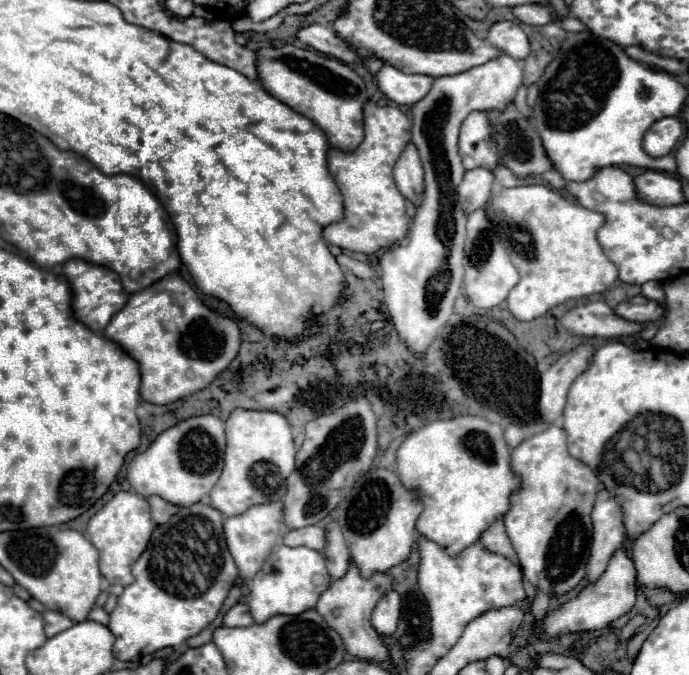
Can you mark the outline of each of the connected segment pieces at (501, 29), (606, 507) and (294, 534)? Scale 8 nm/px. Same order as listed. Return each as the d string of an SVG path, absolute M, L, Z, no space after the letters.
M496 22L496 24L492 24L486 40L492 46L500 48L504 54L512 56L514 60L522 60L530 52L528 38L516 22Z
M600 490L596 494L596 504L592 510L592 550L586 564L586 580L594 584L606 570L608 560L624 542L622 512L614 498Z
M308 526L308 528L300 528L300 530L290 530L284 536L286 546L308 546L308 548L318 550L318 552L324 550L324 540L326 540L326 532L320 526Z

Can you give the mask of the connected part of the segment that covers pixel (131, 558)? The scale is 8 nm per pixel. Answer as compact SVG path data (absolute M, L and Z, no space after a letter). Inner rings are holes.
M118 492L100 512L96 512L90 518L86 528L86 538L98 548L100 572L110 584L120 584L120 586L132 584L134 576L130 568L148 546L154 526L156 524L150 518L150 506L146 498L136 492Z

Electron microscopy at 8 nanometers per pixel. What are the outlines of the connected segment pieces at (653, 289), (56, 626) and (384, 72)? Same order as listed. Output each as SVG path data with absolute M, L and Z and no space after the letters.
M648 282L648 284L642 284L642 294L650 300L656 300L656 302L664 302L664 286L662 282Z
M44 612L44 630L46 630L46 636L48 638L52 638L52 636L56 636L58 632L62 632L62 630L66 630L66 628L70 628L72 626L72 620L70 618L66 618L64 614L60 614L60 612Z
M384 64L378 74L374 76L378 82L378 88L396 104L412 106L416 100L422 100L428 94L428 88L432 88L432 76L424 74L406 74L390 64Z

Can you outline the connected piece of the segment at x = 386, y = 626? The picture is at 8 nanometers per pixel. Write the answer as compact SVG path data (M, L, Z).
M390 590L386 592L380 602L376 604L374 612L372 612L372 626L380 632L380 634L392 634L398 626L398 618L400 618L400 594Z

